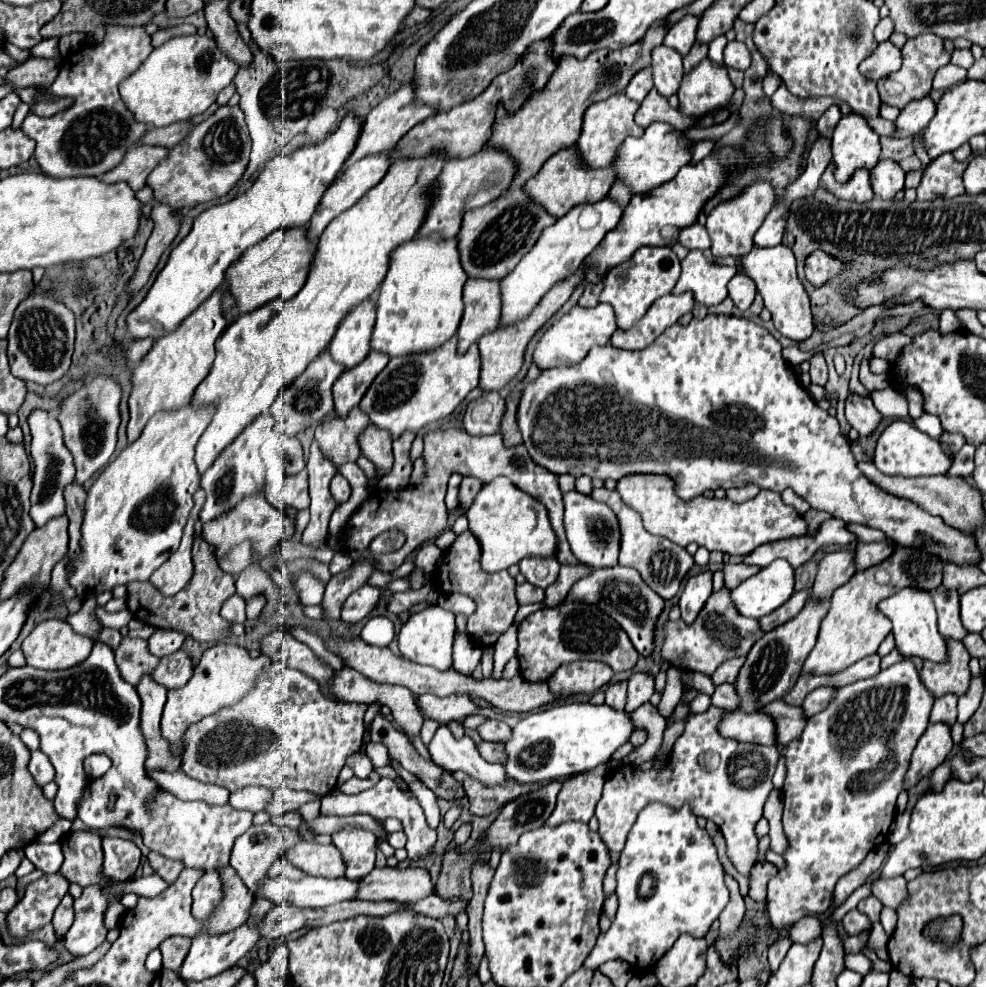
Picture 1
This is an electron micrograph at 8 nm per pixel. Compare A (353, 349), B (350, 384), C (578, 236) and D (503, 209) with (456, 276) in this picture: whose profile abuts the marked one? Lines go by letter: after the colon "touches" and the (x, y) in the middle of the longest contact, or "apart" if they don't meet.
A: touches (373, 324)
B: touches (382, 352)
C: apart
D: touches (460, 259)

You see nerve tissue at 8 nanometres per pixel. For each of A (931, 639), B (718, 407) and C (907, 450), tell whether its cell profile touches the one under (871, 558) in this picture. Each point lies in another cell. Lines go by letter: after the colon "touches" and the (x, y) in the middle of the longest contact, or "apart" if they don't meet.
A: apart
B: touches (892, 539)
C: apart

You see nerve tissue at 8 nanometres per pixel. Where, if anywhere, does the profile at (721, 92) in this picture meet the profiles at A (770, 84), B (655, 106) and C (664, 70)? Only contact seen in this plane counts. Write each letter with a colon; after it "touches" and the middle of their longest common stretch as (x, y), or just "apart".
A: apart
B: touches (687, 114)
C: touches (680, 83)

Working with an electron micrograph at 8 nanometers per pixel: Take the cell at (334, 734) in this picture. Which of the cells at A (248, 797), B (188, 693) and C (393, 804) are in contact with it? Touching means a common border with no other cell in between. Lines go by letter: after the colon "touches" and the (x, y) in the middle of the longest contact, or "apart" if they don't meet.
A: touches (253, 785)
B: touches (220, 709)
C: touches (329, 792)

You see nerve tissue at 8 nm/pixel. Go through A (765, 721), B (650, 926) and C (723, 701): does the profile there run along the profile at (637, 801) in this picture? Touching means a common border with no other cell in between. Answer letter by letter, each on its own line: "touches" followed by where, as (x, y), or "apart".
A: touches (736, 739)
B: touches (659, 803)
C: touches (718, 707)

